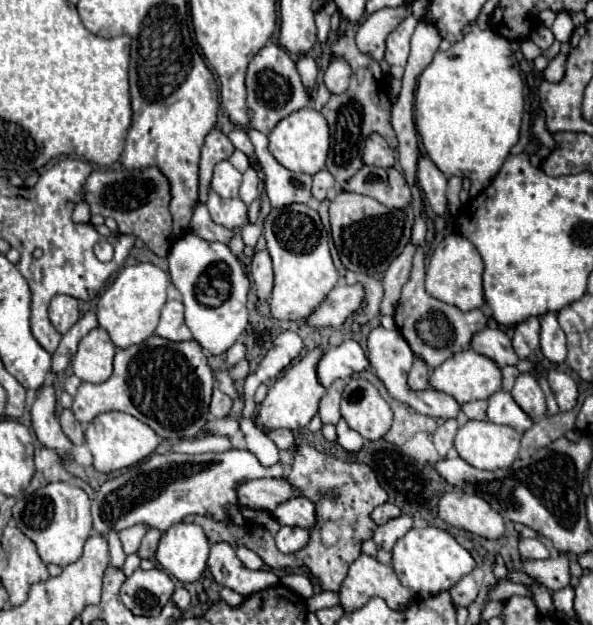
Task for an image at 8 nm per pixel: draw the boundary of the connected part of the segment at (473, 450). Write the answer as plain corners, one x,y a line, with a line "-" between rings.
468,420
456,434
454,446
462,460
480,470
508,468
520,448
520,434
510,426

